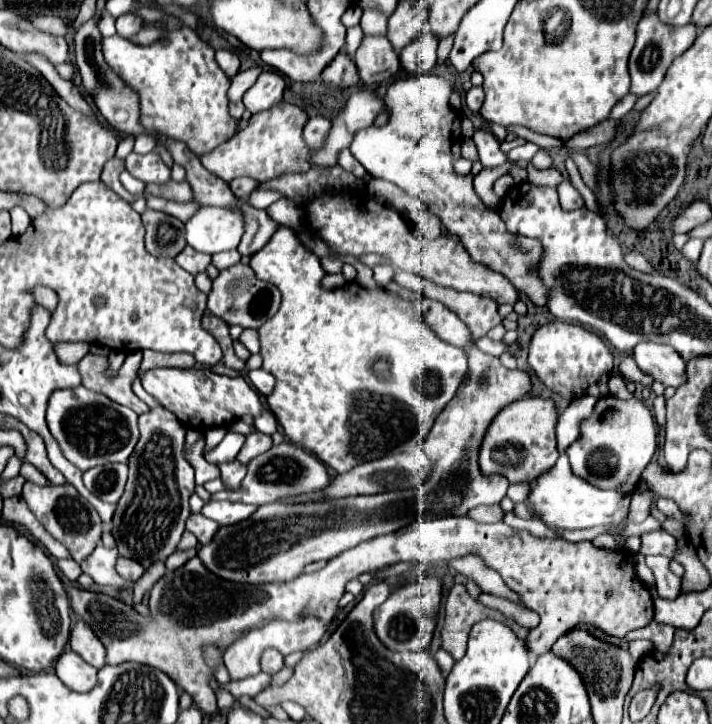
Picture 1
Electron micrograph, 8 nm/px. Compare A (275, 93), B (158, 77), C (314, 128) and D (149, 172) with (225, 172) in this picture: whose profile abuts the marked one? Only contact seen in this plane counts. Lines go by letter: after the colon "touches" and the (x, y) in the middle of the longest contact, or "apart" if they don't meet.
A: touches (269, 108)
B: touches (219, 144)
C: touches (302, 129)
D: apart

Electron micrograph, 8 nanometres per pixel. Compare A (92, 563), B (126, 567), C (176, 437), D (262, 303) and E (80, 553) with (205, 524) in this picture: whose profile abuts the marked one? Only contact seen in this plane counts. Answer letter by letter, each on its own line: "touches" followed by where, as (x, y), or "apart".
A: apart
B: apart
C: touches (185, 520)
D: apart
E: apart

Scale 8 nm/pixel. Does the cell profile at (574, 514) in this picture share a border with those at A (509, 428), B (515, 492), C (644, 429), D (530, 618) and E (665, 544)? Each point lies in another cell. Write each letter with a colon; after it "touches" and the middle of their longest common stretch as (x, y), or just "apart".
A: touches (547, 470)
B: touches (529, 492)
C: touches (585, 479)
D: apart
E: apart

